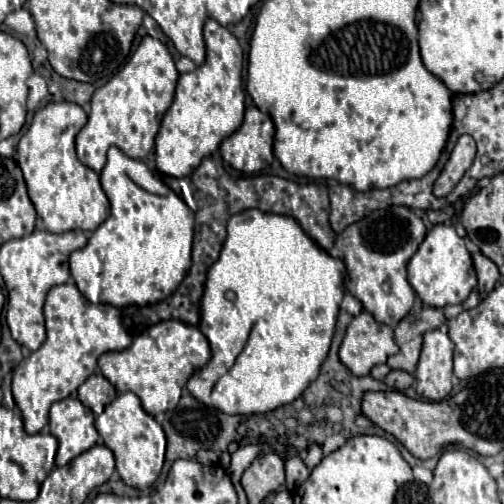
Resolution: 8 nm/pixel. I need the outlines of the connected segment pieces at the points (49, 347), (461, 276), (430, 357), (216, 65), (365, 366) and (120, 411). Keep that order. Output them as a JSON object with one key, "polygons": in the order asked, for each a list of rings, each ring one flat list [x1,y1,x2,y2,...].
{"polygons":[[[73,282,53,286,47,292,45,300,45,328,47,328,47,340,43,346,31,356,27,356,15,370,13,370,13,398,23,414,23,424,29,434,41,432,41,428,49,422,49,408,53,402,67,398,71,392,75,392,97,368,97,358,105,352,121,352,131,346,131,336,125,332,121,324,121,312,115,306,109,304,91,304,87,298,83,298]],[[437,224,427,232,419,250,411,256,407,270,409,282,417,296,423,300,423,304,435,308,443,308,447,304,463,304,469,292,477,286,471,254,467,252,463,238,459,238,455,228,447,224]],[[431,330,423,338,421,358,415,370,415,390,427,400,443,400,451,392,453,376,453,348,451,338,441,330]],[[213,18,205,22,203,36,207,44,205,64,195,72,179,76,173,104,165,112,155,138,157,168,159,172,175,178,189,176,205,156,213,154,223,138,231,136,241,126,245,112,243,50,237,38]],[[363,310,347,326,339,358,353,376,367,376,373,366,385,364,387,358,397,352,399,348,393,340,393,330]],[[125,392,117,396,111,404,107,404,103,414,95,420,95,428,105,446,115,454,117,472,127,486,145,490,157,480,165,460,165,432,157,424,157,420,143,410,135,394]]]}

